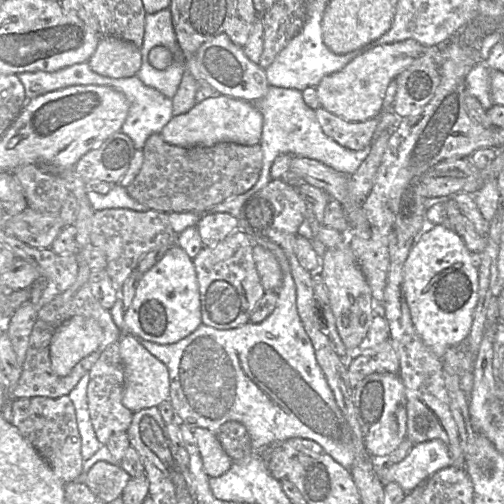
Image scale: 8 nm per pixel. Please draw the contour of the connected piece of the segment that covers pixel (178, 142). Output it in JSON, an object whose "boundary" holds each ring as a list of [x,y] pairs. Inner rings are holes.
{"boundary":[[[218,95],[199,102],[185,114],[173,116],[160,135],[168,144],[179,147],[212,147],[222,142],[253,146],[260,144],[262,129],[263,116],[251,102]]]}

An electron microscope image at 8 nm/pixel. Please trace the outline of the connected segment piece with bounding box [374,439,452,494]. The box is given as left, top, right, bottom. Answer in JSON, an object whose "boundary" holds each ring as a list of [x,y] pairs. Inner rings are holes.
{"boundary":[[[440,439],[413,445],[399,463],[385,465],[384,462],[374,459],[375,473],[381,483],[385,485],[396,482],[406,494],[451,464],[448,448]]]}

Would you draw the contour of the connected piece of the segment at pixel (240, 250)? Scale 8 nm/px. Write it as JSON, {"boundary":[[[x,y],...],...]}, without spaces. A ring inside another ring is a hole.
{"boundary":[[[241,229],[213,247],[203,247],[193,259],[196,271],[202,324],[219,330],[241,327],[250,322],[250,316],[265,294],[253,259],[253,241]]]}

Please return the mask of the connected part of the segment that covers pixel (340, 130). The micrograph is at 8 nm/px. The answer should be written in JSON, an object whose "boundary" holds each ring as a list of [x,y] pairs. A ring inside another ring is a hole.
{"boundary":[[[322,106],[315,110],[316,118],[325,135],[339,145],[354,151],[364,149],[373,142],[373,135],[380,121],[380,115],[362,122],[346,121]]]}

